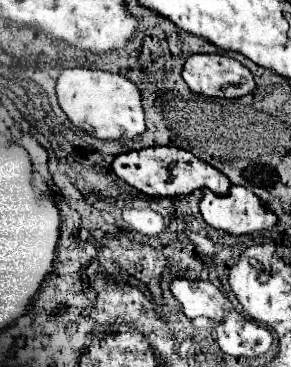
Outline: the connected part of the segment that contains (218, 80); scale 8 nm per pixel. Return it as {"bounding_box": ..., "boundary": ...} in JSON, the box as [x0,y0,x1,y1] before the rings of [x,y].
{"bounding_box":[182,54,256,98],"boundary":[[[220,54],[190,56],[184,64],[182,78],[192,92],[212,98],[240,98],[256,88],[254,76],[246,66]]]}

